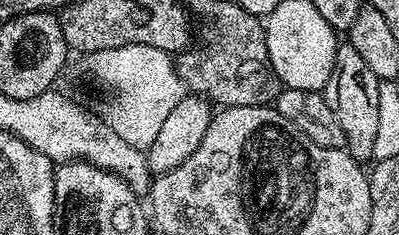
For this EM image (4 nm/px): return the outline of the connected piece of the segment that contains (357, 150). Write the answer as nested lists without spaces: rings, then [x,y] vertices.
[[[348,42],[338,45],[334,73],[330,75],[330,83],[326,85],[324,95],[336,114],[336,122],[340,122],[340,130],[344,130],[345,151],[359,162],[373,161],[377,123],[380,119],[380,81]]]

